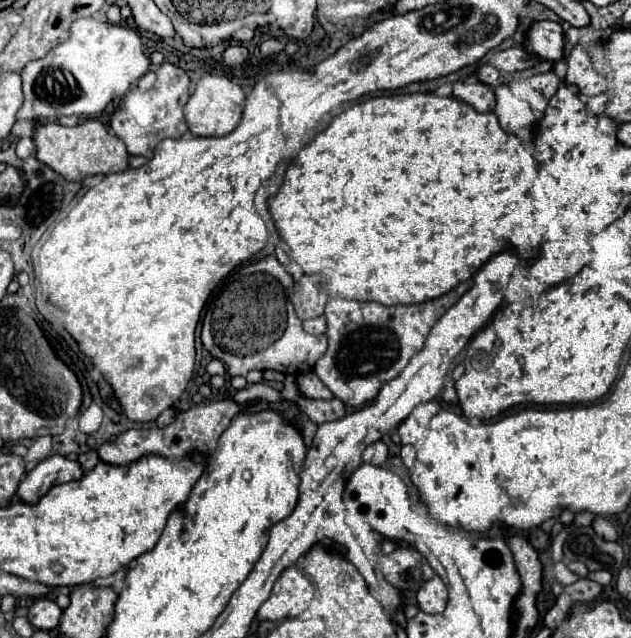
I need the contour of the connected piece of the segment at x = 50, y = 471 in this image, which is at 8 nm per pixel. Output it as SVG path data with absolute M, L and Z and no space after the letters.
M54 454L38 462L38 466L30 474L26 474L26 478L18 486L16 496L26 504L36 504L52 486L78 480L82 474L84 472L76 460Z

